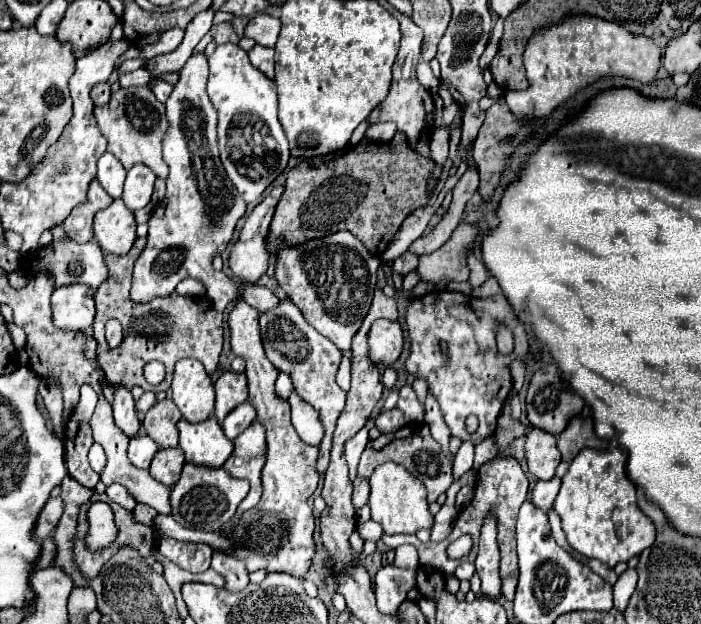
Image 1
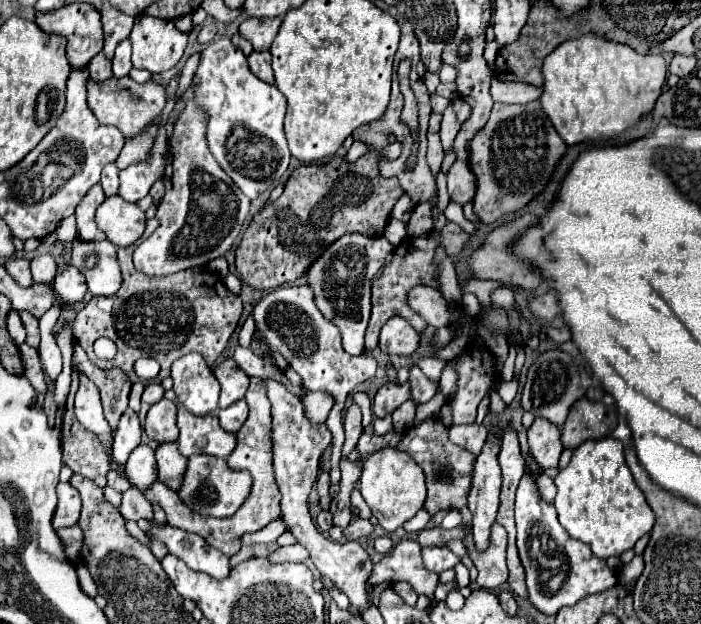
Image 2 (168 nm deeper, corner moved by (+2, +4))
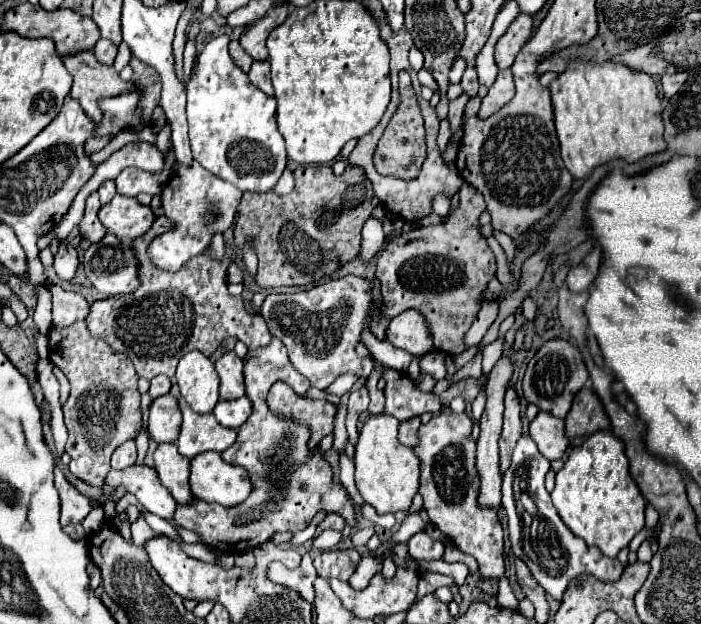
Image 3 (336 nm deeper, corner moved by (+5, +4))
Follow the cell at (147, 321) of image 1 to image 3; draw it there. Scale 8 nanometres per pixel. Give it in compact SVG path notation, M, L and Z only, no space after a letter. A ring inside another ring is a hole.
M159 216L153 226L133 242L133 250L141 264L141 288L131 296L93 302L87 318L91 334L109 342L115 352L127 354L135 364L139 378L147 380L155 378L157 374L171 378L177 362L187 352L199 350L205 356L211 356L229 336L239 338L248 350L267 346L267 342L271 342L271 334L263 318L251 316L245 310L243 300L231 296L227 290L227 268L231 262L235 262L235 248L225 246L225 256L221 260L215 260L209 252L203 252L185 262L177 272L161 270L149 260L149 244L171 228L175 228L175 222Z

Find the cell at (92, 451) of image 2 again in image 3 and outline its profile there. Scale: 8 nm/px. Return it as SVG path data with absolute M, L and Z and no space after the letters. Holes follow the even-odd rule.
M73 322L71 326L49 328L49 360L63 370L71 382L71 394L61 406L65 426L69 432L65 452L71 456L69 470L91 486L103 486L109 460L117 446L127 440L135 440L141 432L141 410L137 372L133 362L125 354L115 354L109 344L93 336L85 322Z

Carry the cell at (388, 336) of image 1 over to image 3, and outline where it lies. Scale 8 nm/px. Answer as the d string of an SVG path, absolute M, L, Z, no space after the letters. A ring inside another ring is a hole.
M407 310L395 316L387 330L387 340L413 356L425 356L433 350L427 320L419 310Z

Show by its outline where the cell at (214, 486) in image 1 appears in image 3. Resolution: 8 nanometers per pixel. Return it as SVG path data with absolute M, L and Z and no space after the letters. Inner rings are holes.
M203 452L191 460L191 490L195 498L237 506L251 494L247 470L223 462L219 452Z

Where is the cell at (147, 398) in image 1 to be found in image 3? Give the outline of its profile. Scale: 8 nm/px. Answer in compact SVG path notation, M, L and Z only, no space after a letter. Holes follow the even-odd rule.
M161 374L161 376L155 376L151 380L151 390L149 390L151 398L159 398L163 394L169 394L169 390L171 390L171 380L167 376Z

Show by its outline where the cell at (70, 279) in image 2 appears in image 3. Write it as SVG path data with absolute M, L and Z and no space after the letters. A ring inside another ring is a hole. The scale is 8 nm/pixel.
M69 242L69 244L59 244L59 250L55 254L55 272L61 280L73 280L75 276L75 270L79 266L79 260L77 260L77 250L75 246Z

